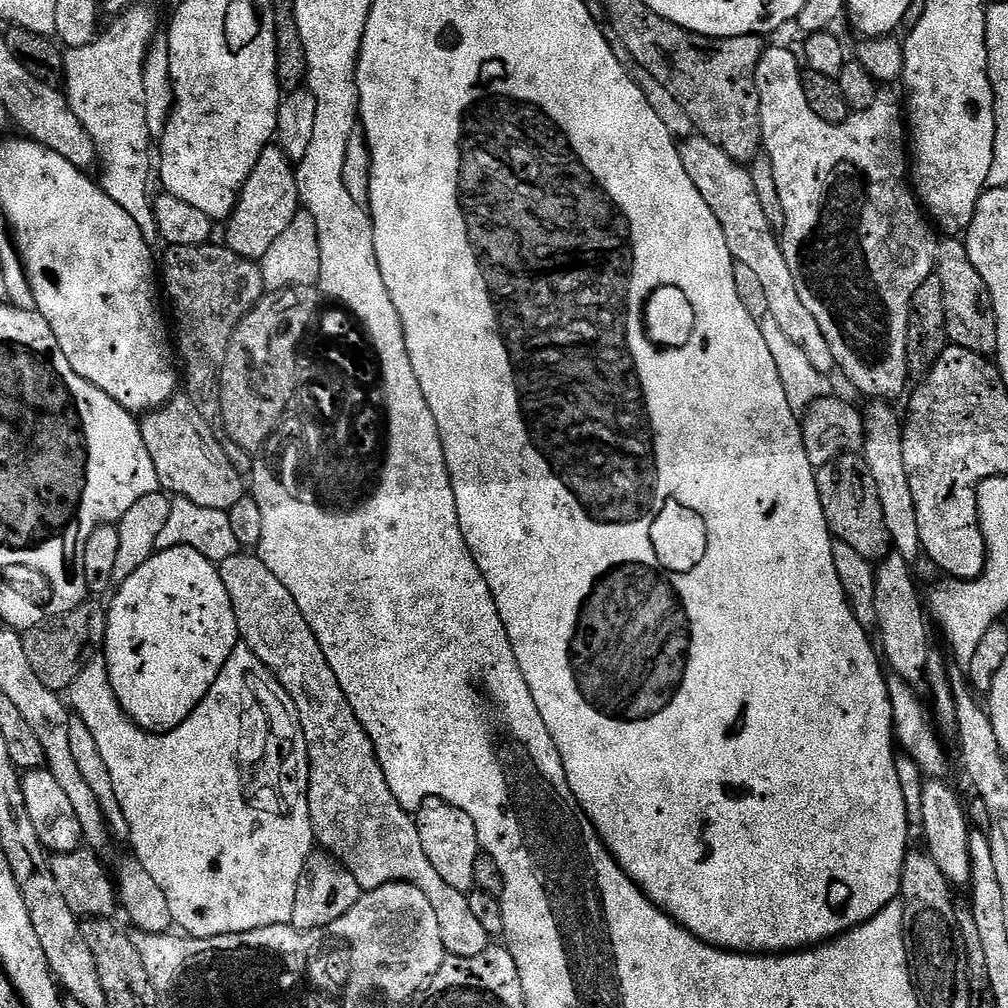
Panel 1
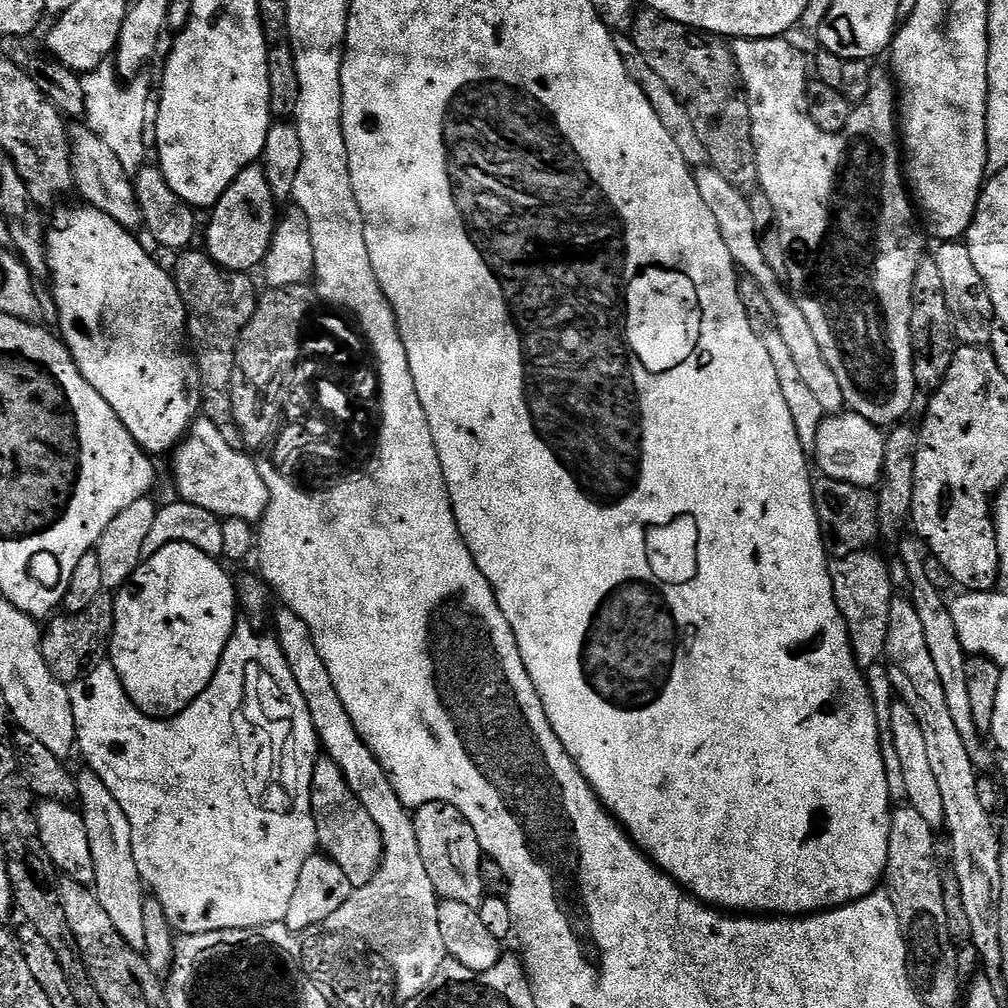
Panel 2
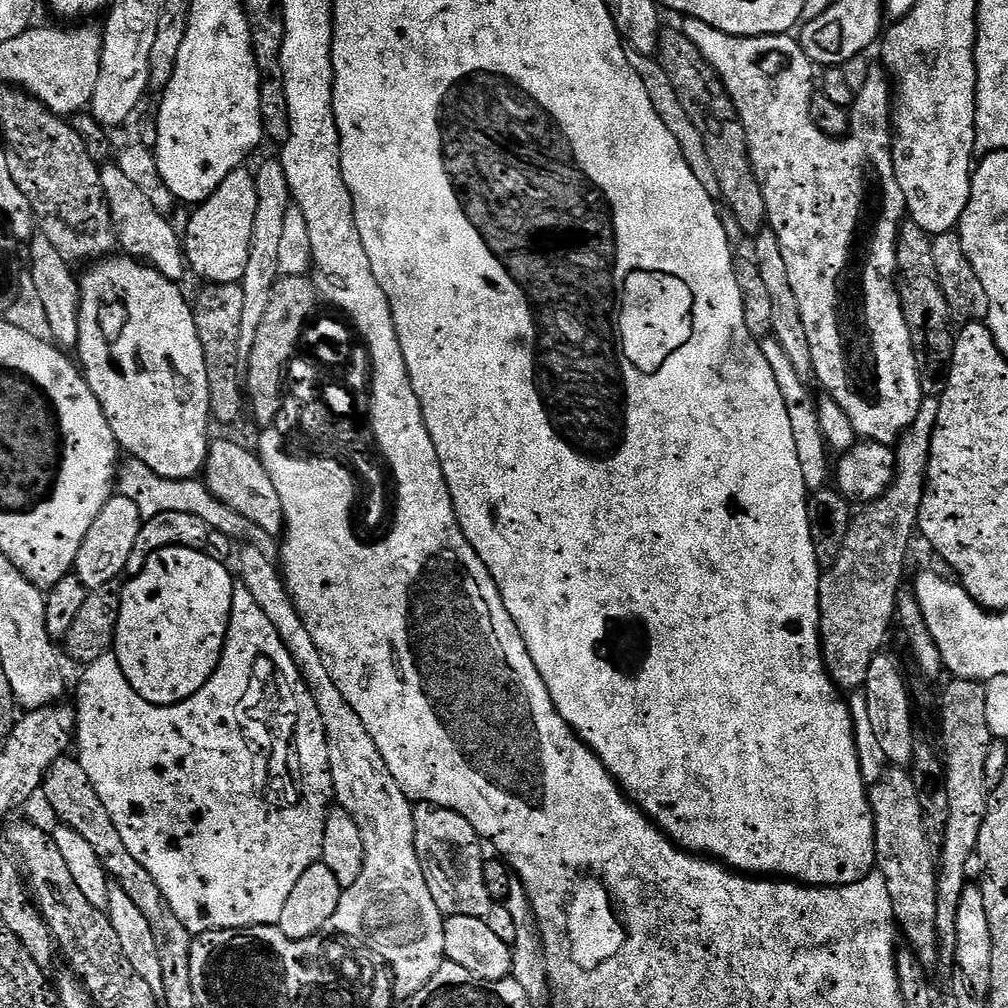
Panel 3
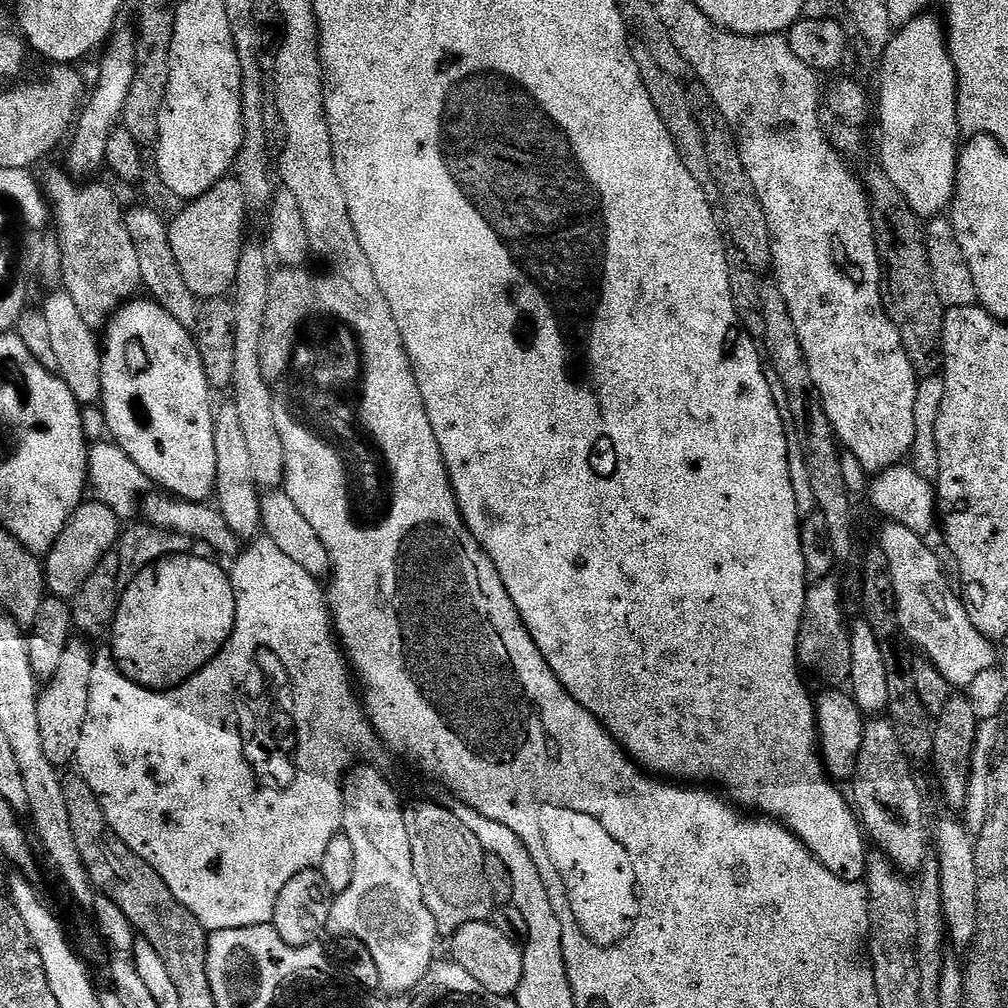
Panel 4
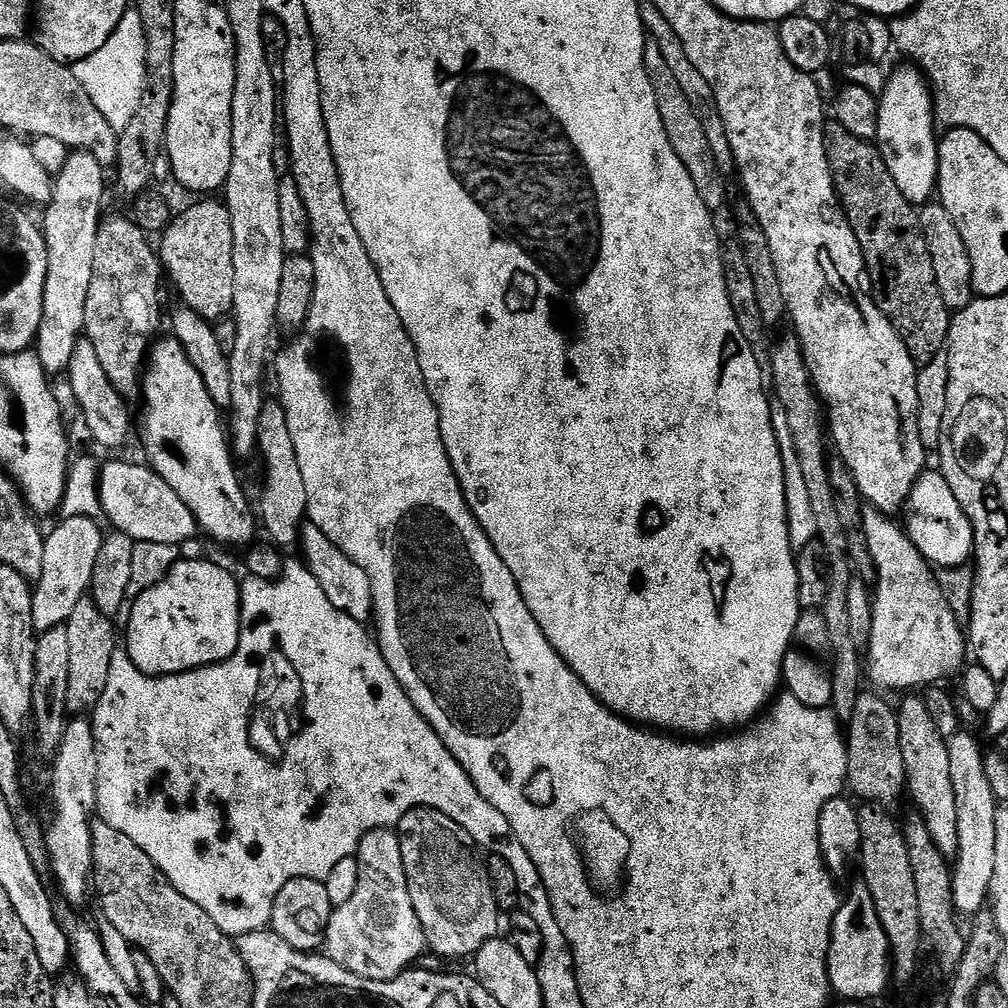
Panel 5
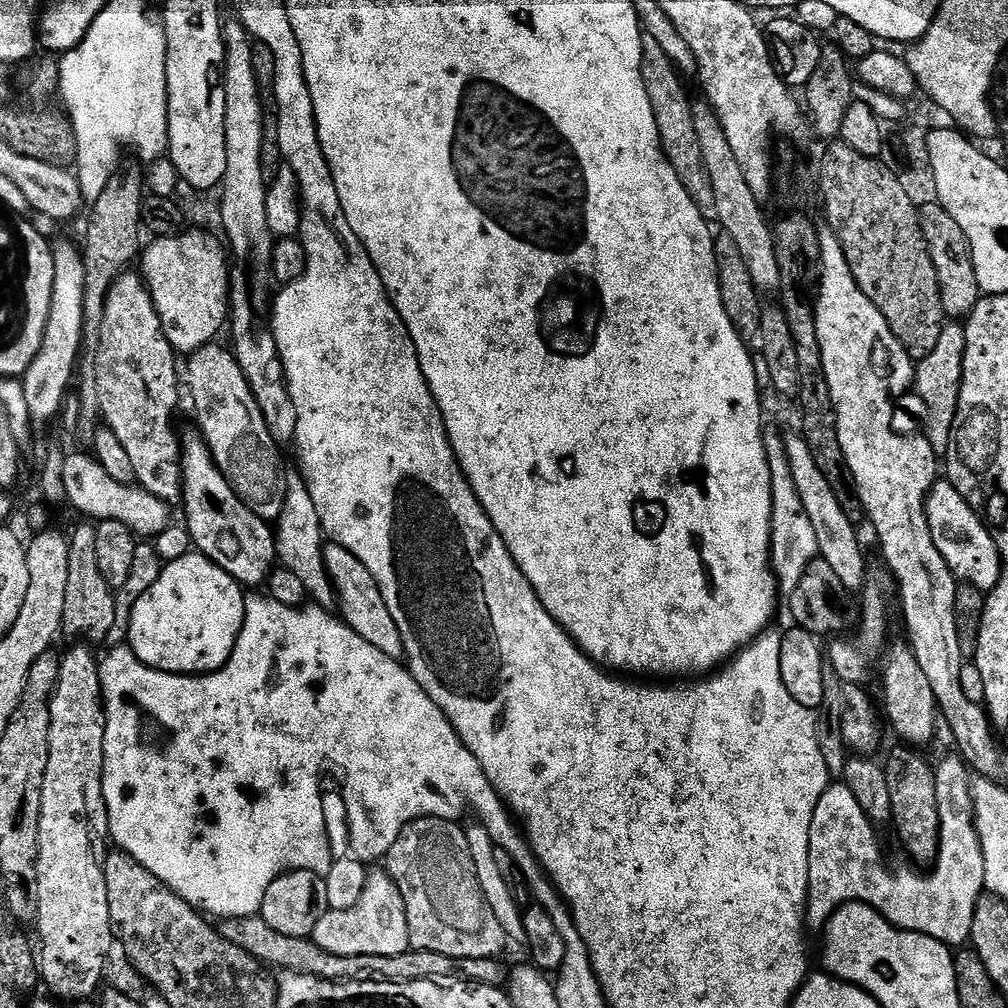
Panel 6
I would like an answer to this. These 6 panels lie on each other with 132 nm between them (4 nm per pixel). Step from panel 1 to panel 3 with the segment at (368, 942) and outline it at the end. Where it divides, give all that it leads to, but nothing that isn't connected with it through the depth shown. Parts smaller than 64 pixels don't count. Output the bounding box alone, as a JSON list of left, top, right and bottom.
[235,544,446,994]

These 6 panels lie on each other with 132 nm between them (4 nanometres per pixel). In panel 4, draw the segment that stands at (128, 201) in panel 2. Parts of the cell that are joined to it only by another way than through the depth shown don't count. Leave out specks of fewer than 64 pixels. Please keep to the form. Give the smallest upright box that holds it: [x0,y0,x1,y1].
[124,207,198,329]

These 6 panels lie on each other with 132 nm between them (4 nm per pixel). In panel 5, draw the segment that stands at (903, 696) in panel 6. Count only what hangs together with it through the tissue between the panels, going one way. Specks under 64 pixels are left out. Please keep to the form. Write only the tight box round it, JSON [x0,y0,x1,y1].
[896,694,958,858]

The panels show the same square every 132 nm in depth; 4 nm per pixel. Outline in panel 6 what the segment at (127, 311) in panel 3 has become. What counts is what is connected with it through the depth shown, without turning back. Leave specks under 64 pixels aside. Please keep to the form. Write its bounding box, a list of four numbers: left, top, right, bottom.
[180,431,278,586]

